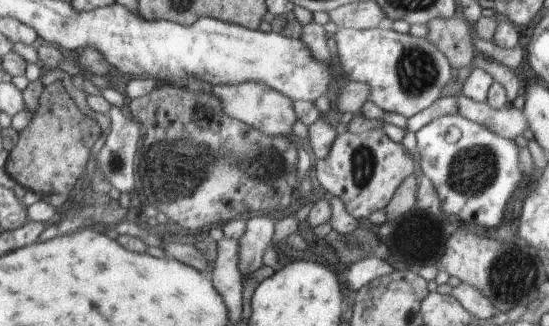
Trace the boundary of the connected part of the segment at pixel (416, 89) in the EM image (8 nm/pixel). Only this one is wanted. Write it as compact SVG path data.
M380 27L368 30L340 28L333 38L338 46L336 56L340 60L344 73L352 82L368 84L371 90L368 101L380 107L384 112L400 114L407 119L412 118L440 99L442 89L452 78L449 61L443 52L437 49L436 43L426 38L400 34L392 29L380 29Z

